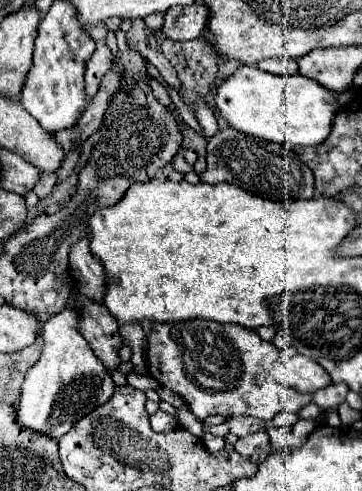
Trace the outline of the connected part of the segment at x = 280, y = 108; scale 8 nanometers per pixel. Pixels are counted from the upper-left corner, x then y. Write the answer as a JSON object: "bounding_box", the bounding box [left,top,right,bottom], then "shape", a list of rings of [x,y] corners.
{"bounding_box":[215,65,339,150],"shape":[[[245,65],[223,81],[215,95],[215,107],[237,131],[275,141],[293,150],[323,143],[329,137],[333,115],[339,111],[337,93],[321,87],[317,81],[303,75],[271,75],[255,65]]]}

